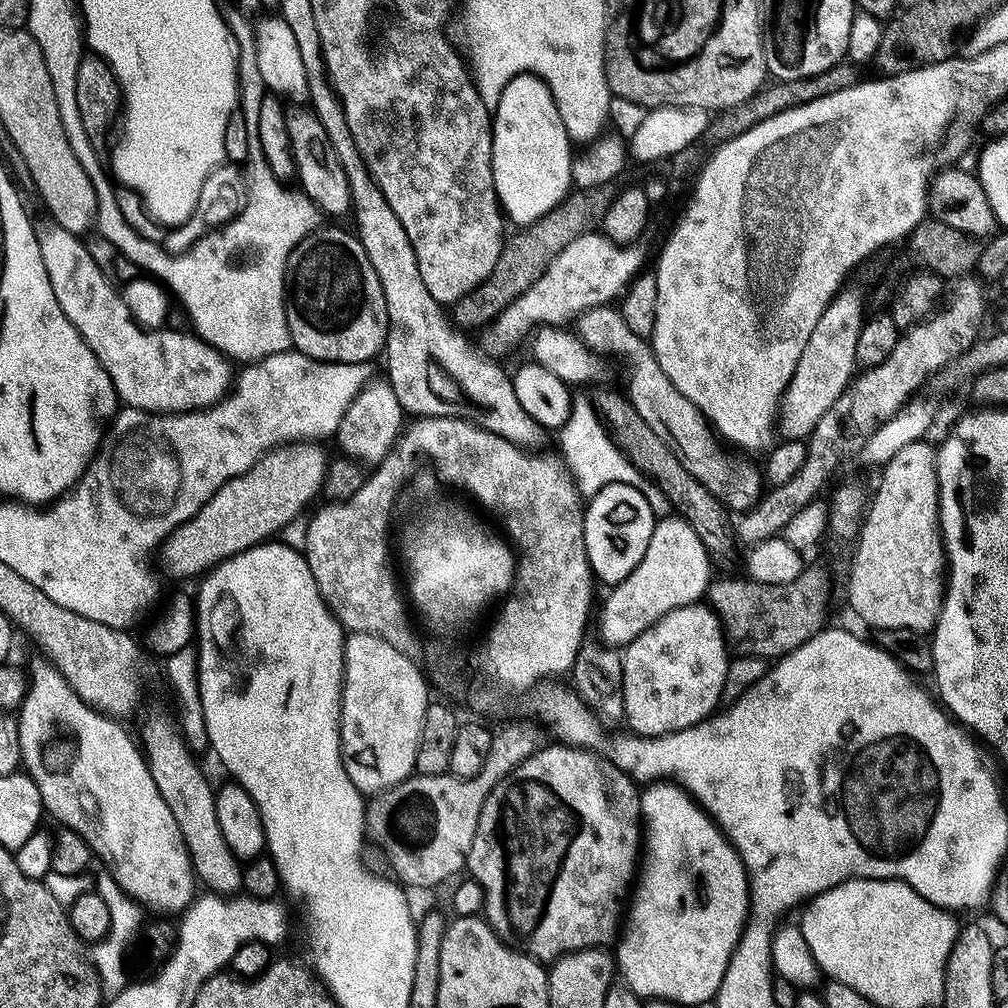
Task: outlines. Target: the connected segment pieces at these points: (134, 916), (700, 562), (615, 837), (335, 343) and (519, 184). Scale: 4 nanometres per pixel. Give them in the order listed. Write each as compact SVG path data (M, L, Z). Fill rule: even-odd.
M51 871L44 876L42 883L50 890L50 894L58 899L58 902L67 908L73 904L82 894L93 889L102 898L102 902L106 902L106 906L110 906L110 930L103 940L93 943L87 949L86 955L88 963L96 972L96 977L100 979L101 989L105 993L115 994L121 992L129 983L130 977L124 973L124 959L128 956L128 947L132 944L132 939L136 936L136 931L145 923L145 912L141 905L137 904L123 892L118 886L118 882L112 876L101 874L97 878L96 884L92 884L91 875L89 873L80 873L78 875L60 875ZM92 948L92 949L91 949Z
M671 514L657 519L654 534L650 534L650 546L646 546L646 554L642 554L642 562L638 562L632 573L615 585L604 600L599 639L608 646L628 645L670 610L697 603L707 593L714 576L712 571L714 565L708 551L683 518Z
M563 742L550 744L541 747L540 751L530 758L526 758L526 762L513 768L509 776L502 778L502 782L494 786L490 798L486 798L486 806L482 806L482 814L478 818L478 830L474 834L474 846L470 846L466 865L467 875L476 880L481 887L484 895L482 916L496 931L496 937L508 947L524 952L525 955L541 962L551 962L557 960L559 956L587 948L604 948L617 939L622 928L622 917L626 912L626 897L633 887L634 877L638 872L638 861L642 856L641 789L637 781L614 767L611 762L605 762L603 759L600 761L595 756L595 751Z
M320 226L309 233L304 240L298 242L289 256L286 271L286 299L284 313L288 323L288 332L292 335L291 347L297 352L306 354L315 360L329 360L335 364L367 364L375 361L381 355L384 340L388 336L388 315L386 314L386 298L382 294L382 282L378 282L378 274L374 274L374 266L370 266L370 258L366 258L366 250L362 246L360 237L351 231L343 232L340 228L324 228Z
M523 72L515 76L502 90L498 106L492 116L492 177L496 187L496 199L500 201L503 215L516 226L534 223L546 214L550 214L573 187L571 168L574 159L574 144L568 139L568 131L558 114L558 106L540 76Z

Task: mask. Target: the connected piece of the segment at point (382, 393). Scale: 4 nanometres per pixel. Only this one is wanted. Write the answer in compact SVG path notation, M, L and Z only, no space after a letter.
M376 378L356 395L354 402L350 402L336 431L334 443L341 448L339 451L345 457L364 466L379 466L396 446L405 424L406 413L394 390L389 386L387 379Z

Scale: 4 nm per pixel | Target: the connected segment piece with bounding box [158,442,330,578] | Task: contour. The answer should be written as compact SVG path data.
M289 442L279 445L260 457L250 470L240 476L230 478L214 493L198 510L194 518L190 518L180 528L175 528L172 535L164 541L158 556L164 559L164 568L176 576L203 577L212 571L217 564L237 556L247 548L255 548L258 544L271 541L275 534L283 533L288 524L299 521L304 515L304 507L317 495L321 495L324 477L327 474L330 456L323 452L316 442Z

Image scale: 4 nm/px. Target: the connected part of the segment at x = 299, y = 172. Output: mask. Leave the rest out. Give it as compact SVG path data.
M296 106L293 112L287 113L288 141L292 147L292 161L296 164L295 179L300 179L299 187L305 196L319 205L332 216L342 216L352 208L349 180L346 170L342 170L342 162L338 162L338 154L334 154L334 146L326 138L326 129L316 117L316 113L304 106Z

